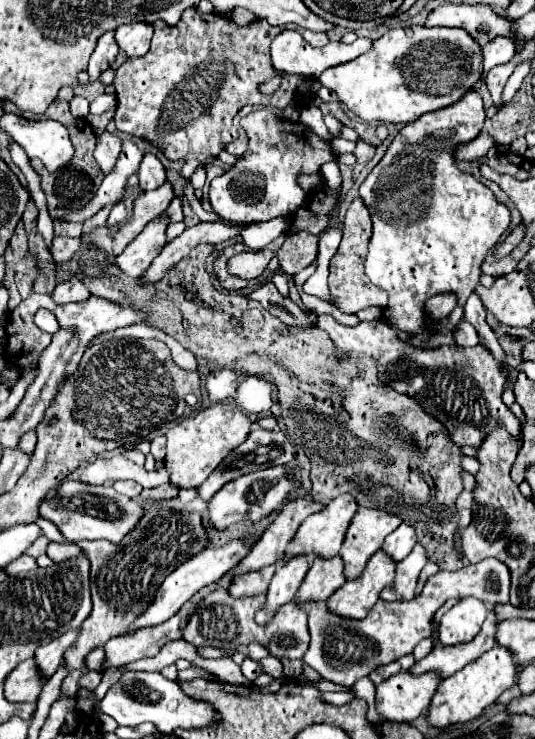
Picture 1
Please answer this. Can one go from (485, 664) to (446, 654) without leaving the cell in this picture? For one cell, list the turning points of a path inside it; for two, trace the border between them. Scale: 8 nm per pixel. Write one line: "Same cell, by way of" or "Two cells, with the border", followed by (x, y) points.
Two cells, with the border (443, 678), (454, 675), (454, 673), (463, 669), (468, 663), (472, 663), (480, 655), (487, 653), (490, 649), (497, 646)

